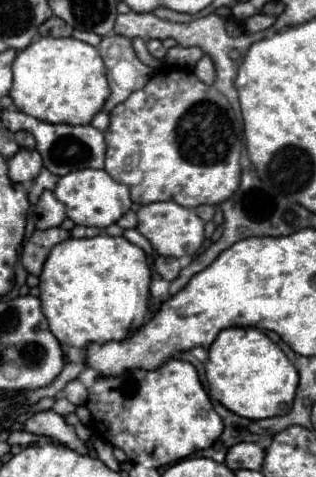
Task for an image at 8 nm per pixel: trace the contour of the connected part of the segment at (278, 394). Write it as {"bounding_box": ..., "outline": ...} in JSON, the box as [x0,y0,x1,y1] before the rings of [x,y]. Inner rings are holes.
{"bounding_box":[205,327,299,421],"outline":[[[255,327],[223,329],[209,347],[209,361],[205,363],[205,369],[211,397],[241,417],[257,421],[287,415],[293,407],[299,383],[297,369],[285,353]]]}

